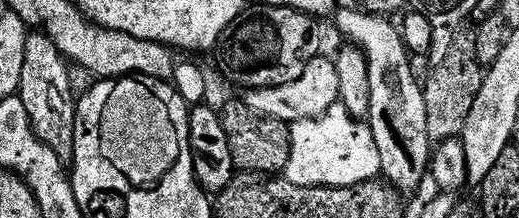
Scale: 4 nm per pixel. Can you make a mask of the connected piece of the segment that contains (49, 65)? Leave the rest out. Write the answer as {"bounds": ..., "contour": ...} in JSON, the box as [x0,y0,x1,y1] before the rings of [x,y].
{"bounds":[18,31,77,159],"contour":[[[32,31],[22,41],[24,57],[21,61],[21,83],[18,95],[26,103],[26,115],[30,115],[36,138],[49,145],[61,159],[71,158],[65,144],[75,127],[77,98],[72,98],[72,77],[68,74],[69,62],[65,60],[55,43],[43,31]]]}

